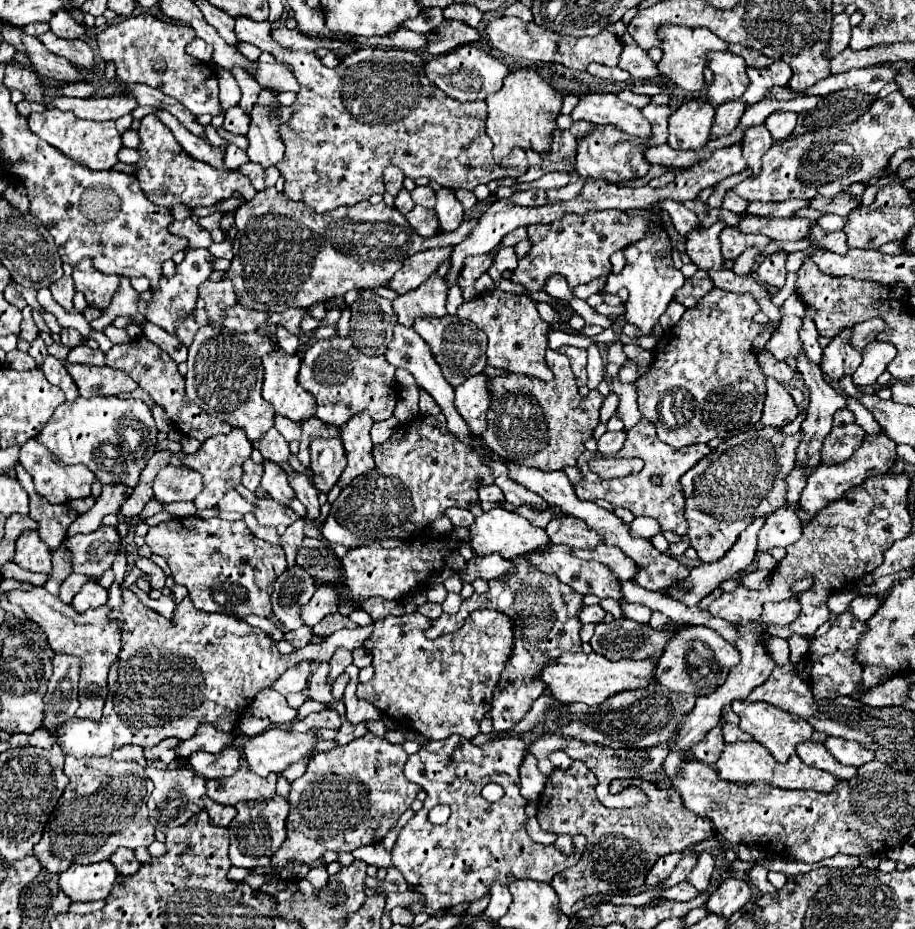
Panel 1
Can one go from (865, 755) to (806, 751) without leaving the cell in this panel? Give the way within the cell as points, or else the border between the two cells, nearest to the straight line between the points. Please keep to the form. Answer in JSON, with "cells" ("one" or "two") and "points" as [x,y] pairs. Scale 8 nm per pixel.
{"cells":"two","points":[[824,742],[824,745],[827,747],[827,750],[830,751],[830,753],[839,762],[842,762],[847,766],[854,766],[858,769]]}

